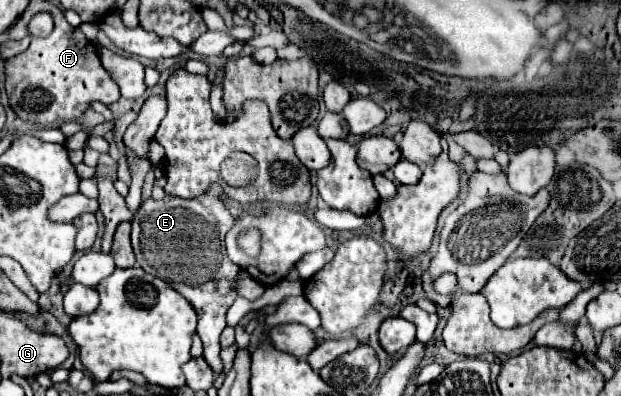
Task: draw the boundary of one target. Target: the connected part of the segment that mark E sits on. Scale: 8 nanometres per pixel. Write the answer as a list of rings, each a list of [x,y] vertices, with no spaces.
[[[212,184],[202,196],[188,200],[170,194],[164,200],[148,198],[132,220],[132,248],[138,266],[152,276],[160,276],[194,306],[198,314],[196,332],[204,344],[204,360],[216,372],[222,372],[218,338],[226,328],[226,310],[232,300],[220,300],[214,288],[220,276],[234,276],[240,270],[228,260],[224,248],[224,236],[234,224],[234,218],[222,204],[222,194],[222,188]]]

